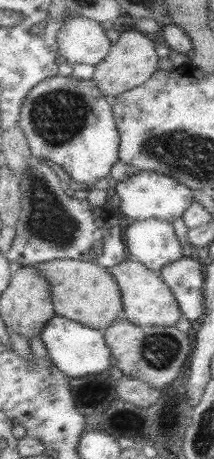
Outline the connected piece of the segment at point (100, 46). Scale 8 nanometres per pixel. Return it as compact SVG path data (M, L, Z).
M86 16L65 21L58 34L59 52L70 66L75 63L99 65L110 55L112 47L103 24Z

